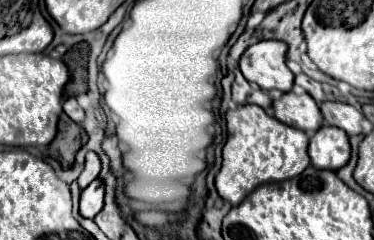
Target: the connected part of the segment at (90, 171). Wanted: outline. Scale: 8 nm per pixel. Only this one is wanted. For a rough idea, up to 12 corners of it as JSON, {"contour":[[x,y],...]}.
{"contour":[[88,151],[84,171],[78,177],[80,189],[100,175],[102,161]]}

